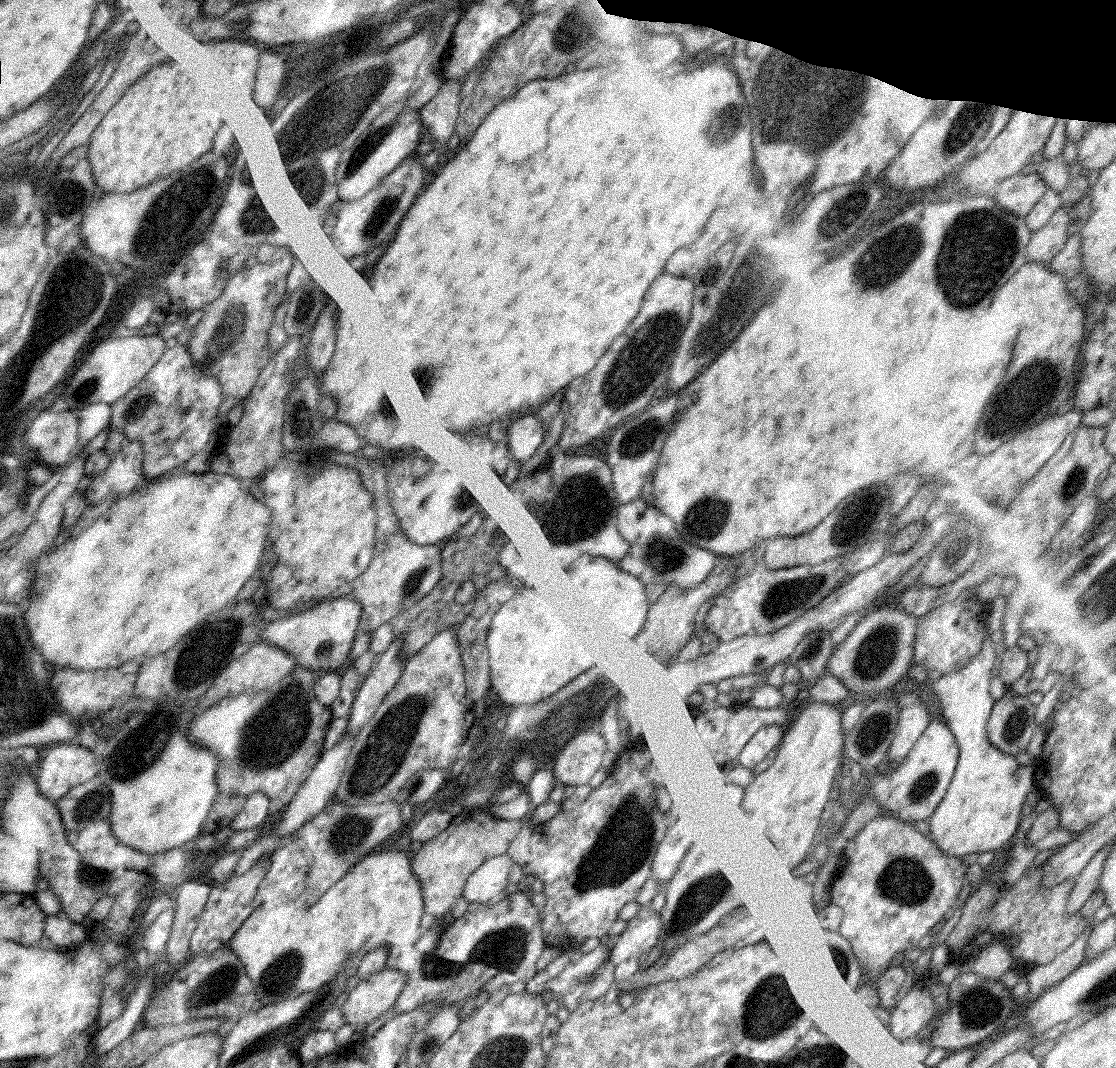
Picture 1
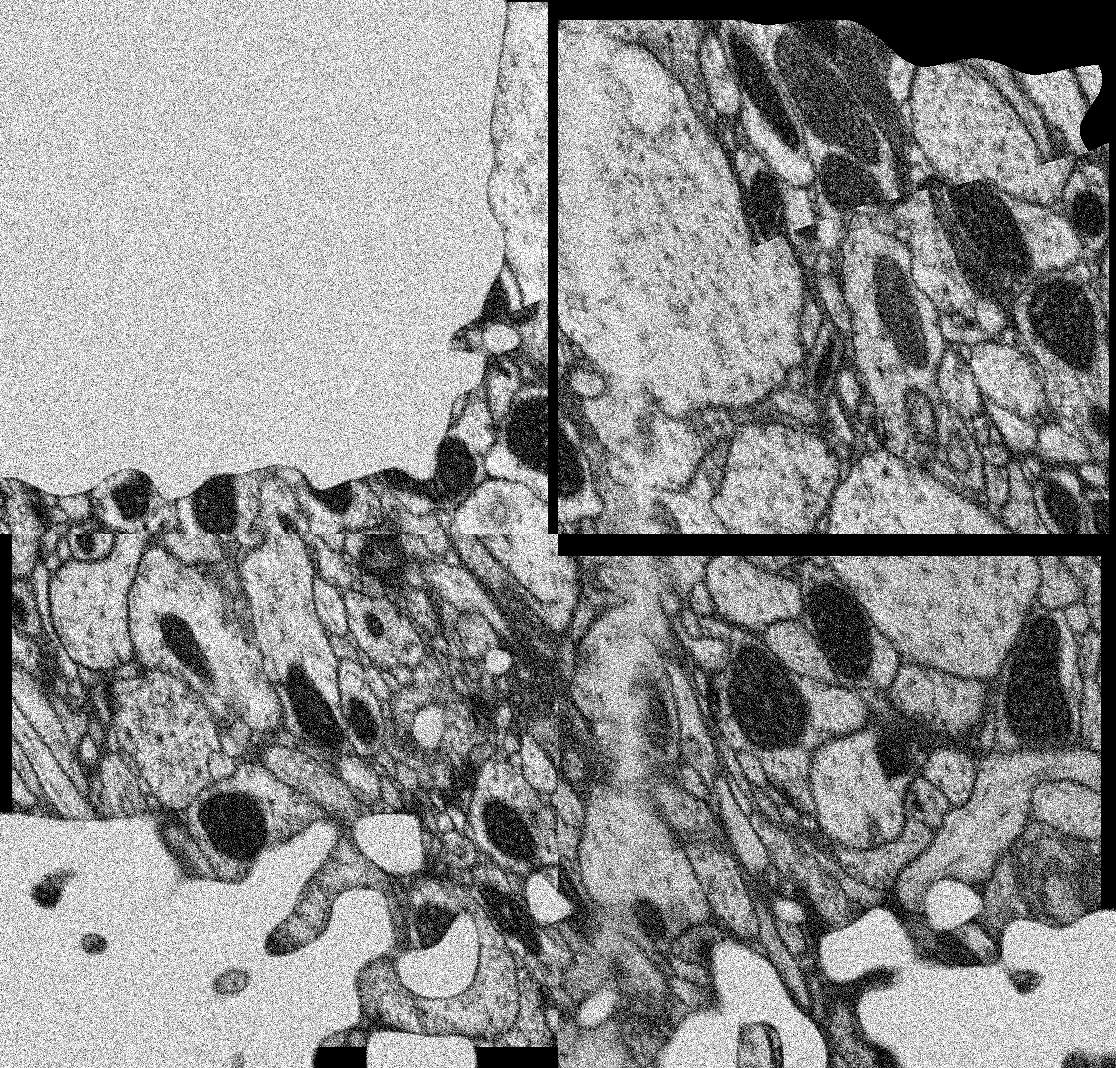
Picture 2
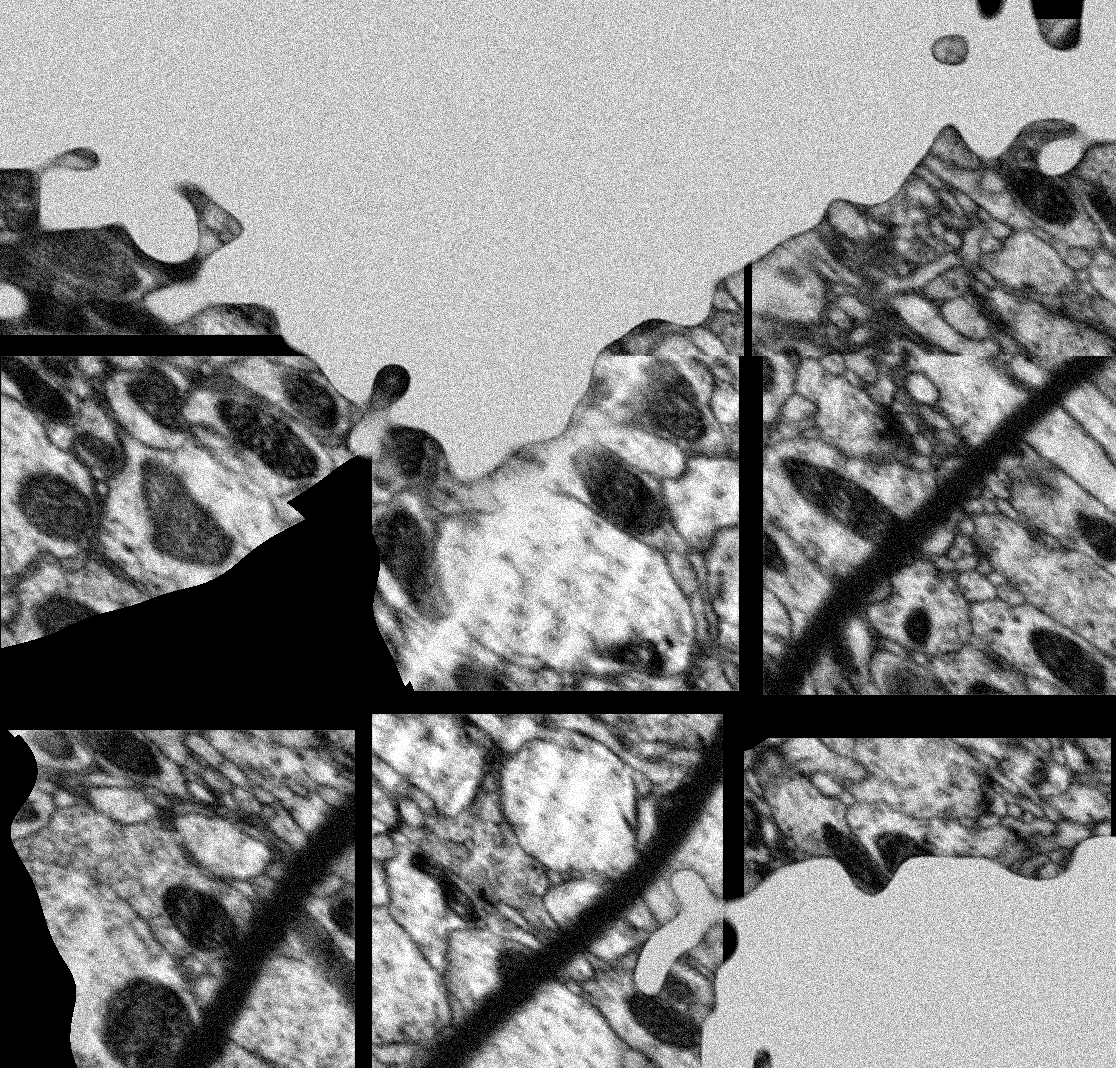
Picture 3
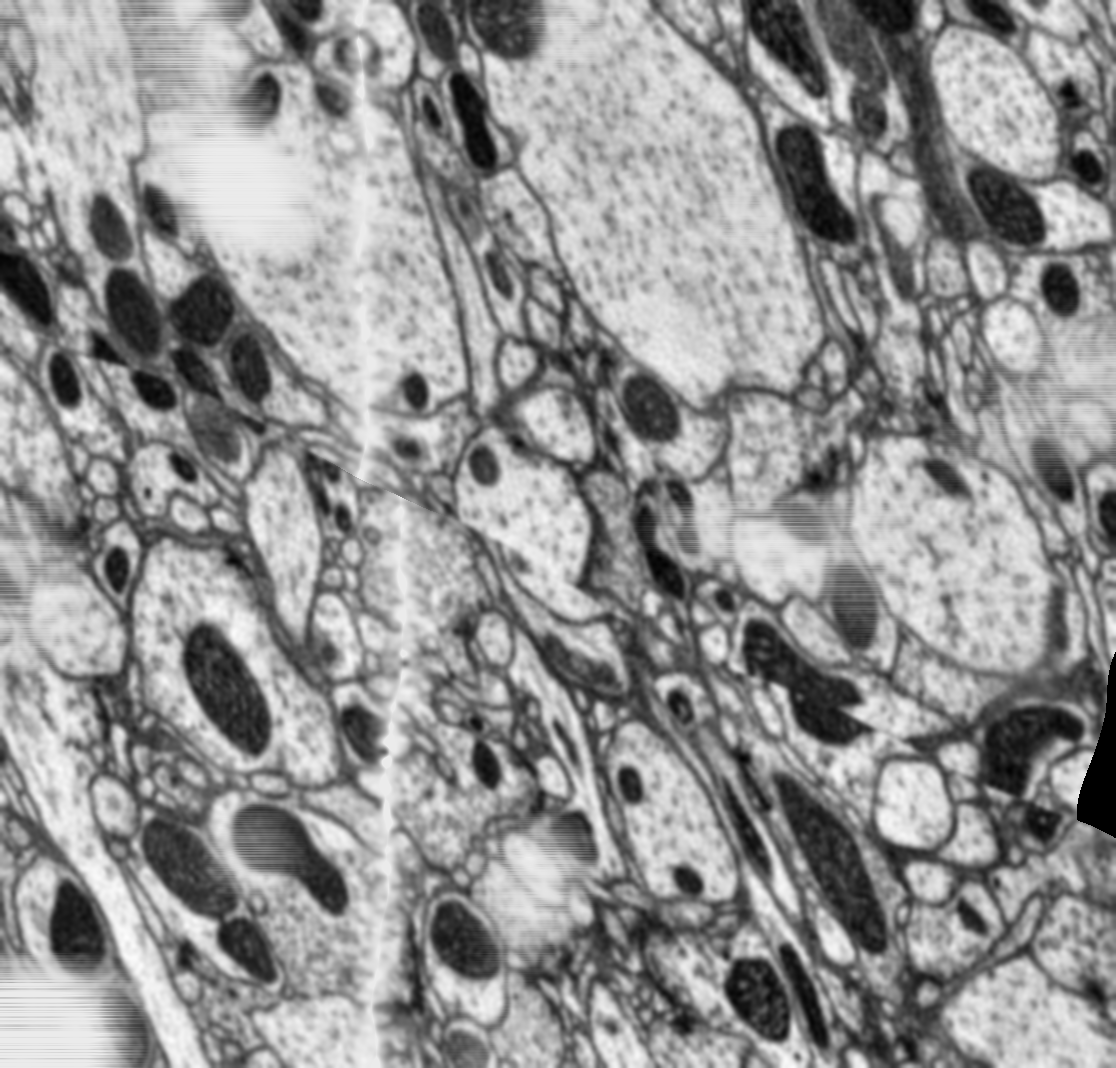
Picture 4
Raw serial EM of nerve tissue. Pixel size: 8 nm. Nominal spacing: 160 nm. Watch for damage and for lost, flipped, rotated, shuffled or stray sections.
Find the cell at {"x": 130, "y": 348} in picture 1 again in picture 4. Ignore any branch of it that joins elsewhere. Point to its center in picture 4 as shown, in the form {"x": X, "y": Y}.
{"x": 1010, "y": 329}

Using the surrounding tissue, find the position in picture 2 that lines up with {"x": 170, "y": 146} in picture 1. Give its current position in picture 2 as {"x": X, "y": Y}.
{"x": 955, "y": 148}

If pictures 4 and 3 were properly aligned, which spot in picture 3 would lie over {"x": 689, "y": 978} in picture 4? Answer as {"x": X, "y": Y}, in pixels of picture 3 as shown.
{"x": 982, "y": 848}

